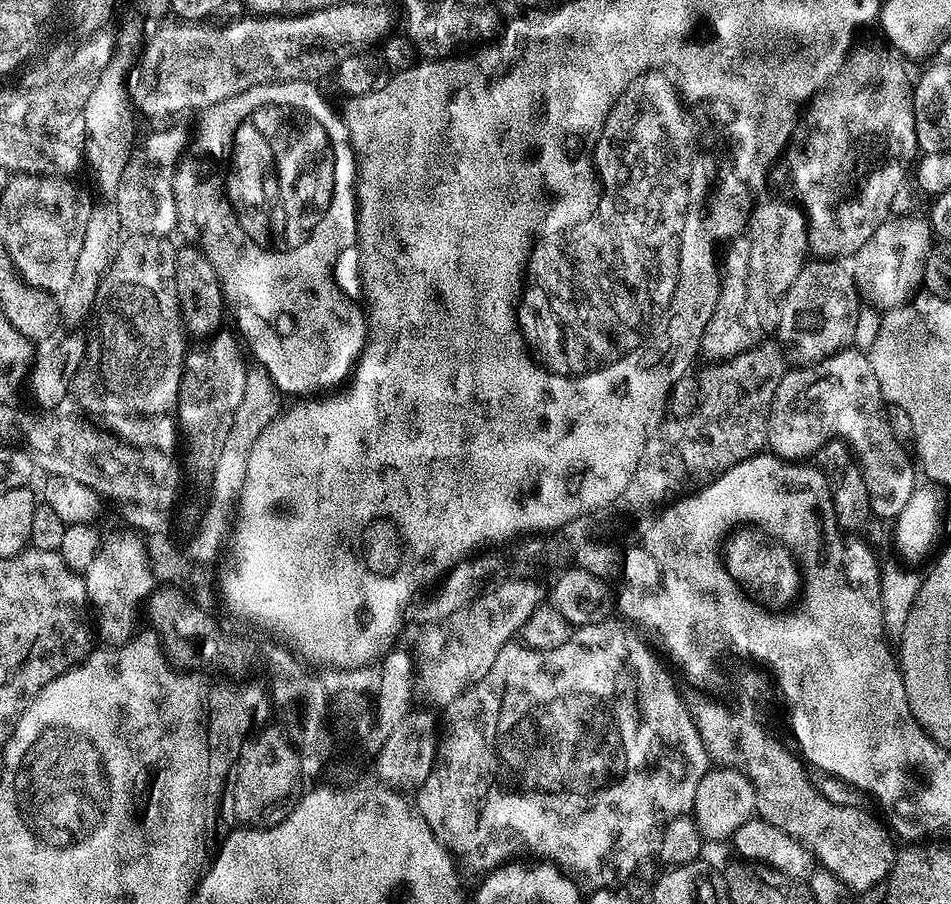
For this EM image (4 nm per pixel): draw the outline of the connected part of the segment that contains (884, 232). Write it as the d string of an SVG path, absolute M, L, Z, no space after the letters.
M916 215L892 216L885 220L854 254L856 265L851 265L850 271L856 278L856 286L865 297L872 296L871 303L877 309L887 310L907 303L923 285L924 263L934 243L934 229L925 217L923 220Z

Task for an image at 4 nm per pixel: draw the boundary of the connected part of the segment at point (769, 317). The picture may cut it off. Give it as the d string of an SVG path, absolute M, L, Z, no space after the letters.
M780 200L757 203L743 232L727 245L728 253L722 256L718 302L700 339L700 352L713 356L713 361L736 356L761 343L767 332L777 331L784 295L810 256L808 218L803 211L793 208Z

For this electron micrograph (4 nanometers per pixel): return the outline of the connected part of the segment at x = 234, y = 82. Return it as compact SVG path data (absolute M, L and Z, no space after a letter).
M342 2L338 6L323 8L317 12L303 12L300 16L262 16L259 14L251 17L253 20L238 20L234 24L228 24L225 28L207 28L209 25L204 22L180 22L177 28L164 28L152 41L143 45L138 56L138 63L134 68L134 79L130 84L130 99L132 107L137 113L144 116L172 116L175 112L192 112L203 110L214 106L223 100L234 98L254 86L263 84L281 84L291 80L307 80L309 82L320 82L323 76L331 77L335 73L336 67L346 58L350 58L359 52L366 52L375 49L381 42L393 35L392 12L384 4L348 4Z

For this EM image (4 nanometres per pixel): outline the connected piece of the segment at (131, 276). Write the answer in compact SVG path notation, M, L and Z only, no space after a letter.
M129 235L123 241L118 254L113 258L112 264L106 270L102 282L96 291L96 306L94 309L94 320L96 316L96 333L88 340L88 349L84 352L84 360L76 371L72 380L71 395L88 412L93 412L96 418L103 418L106 413L122 414L126 416L162 416L169 414L175 409L176 403L180 401L180 387L184 381L184 361L190 351L189 337L186 335L184 326L184 315L180 313L180 299L176 289L176 254L177 245L172 245L171 239L163 236L133 236Z

